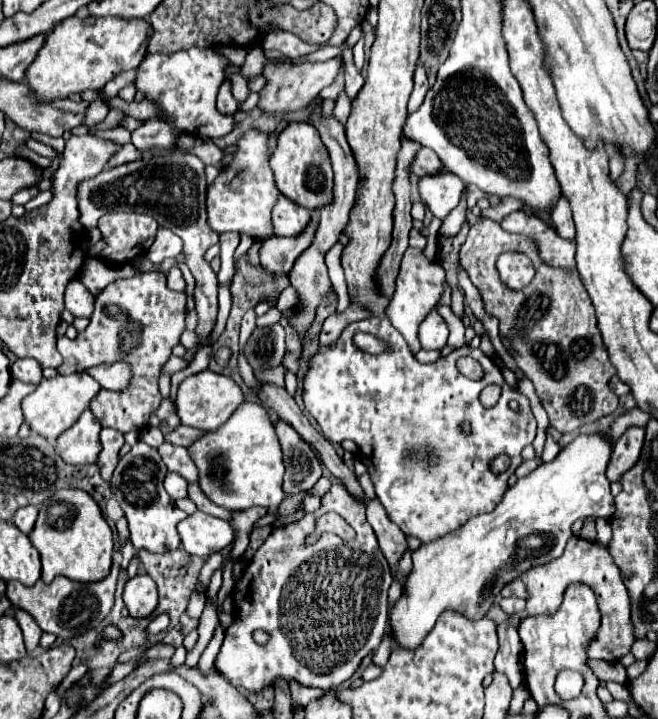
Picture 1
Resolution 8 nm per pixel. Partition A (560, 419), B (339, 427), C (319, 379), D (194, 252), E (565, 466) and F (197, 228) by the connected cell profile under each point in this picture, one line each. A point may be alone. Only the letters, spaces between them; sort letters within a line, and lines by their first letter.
A
B C
D F
E

